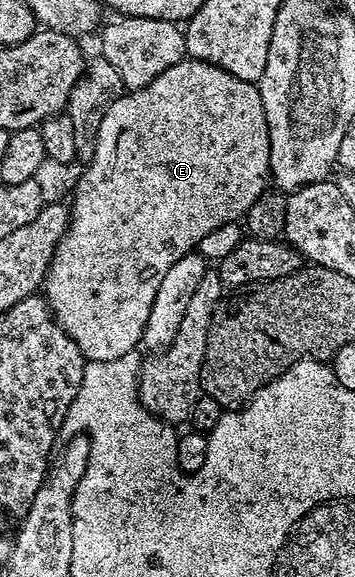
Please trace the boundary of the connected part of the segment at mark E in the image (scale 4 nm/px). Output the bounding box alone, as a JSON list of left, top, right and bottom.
[42,59,270,363]

